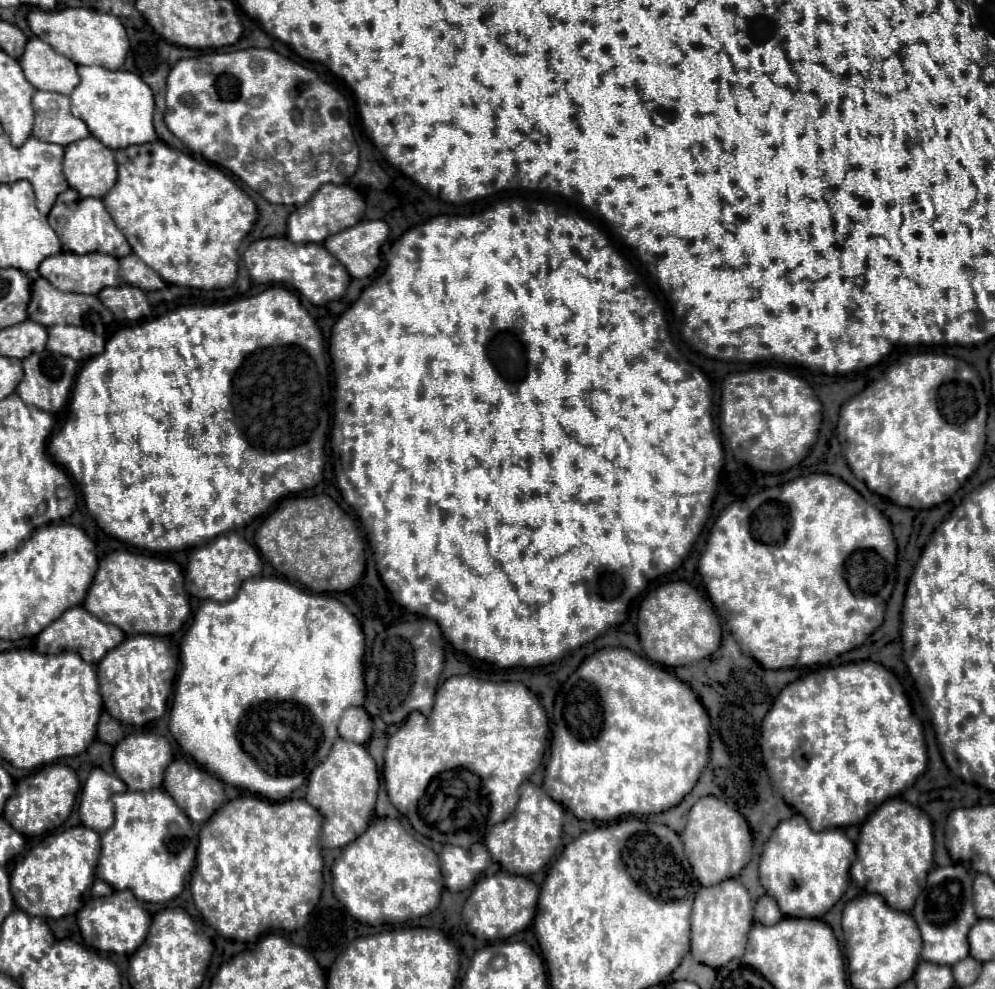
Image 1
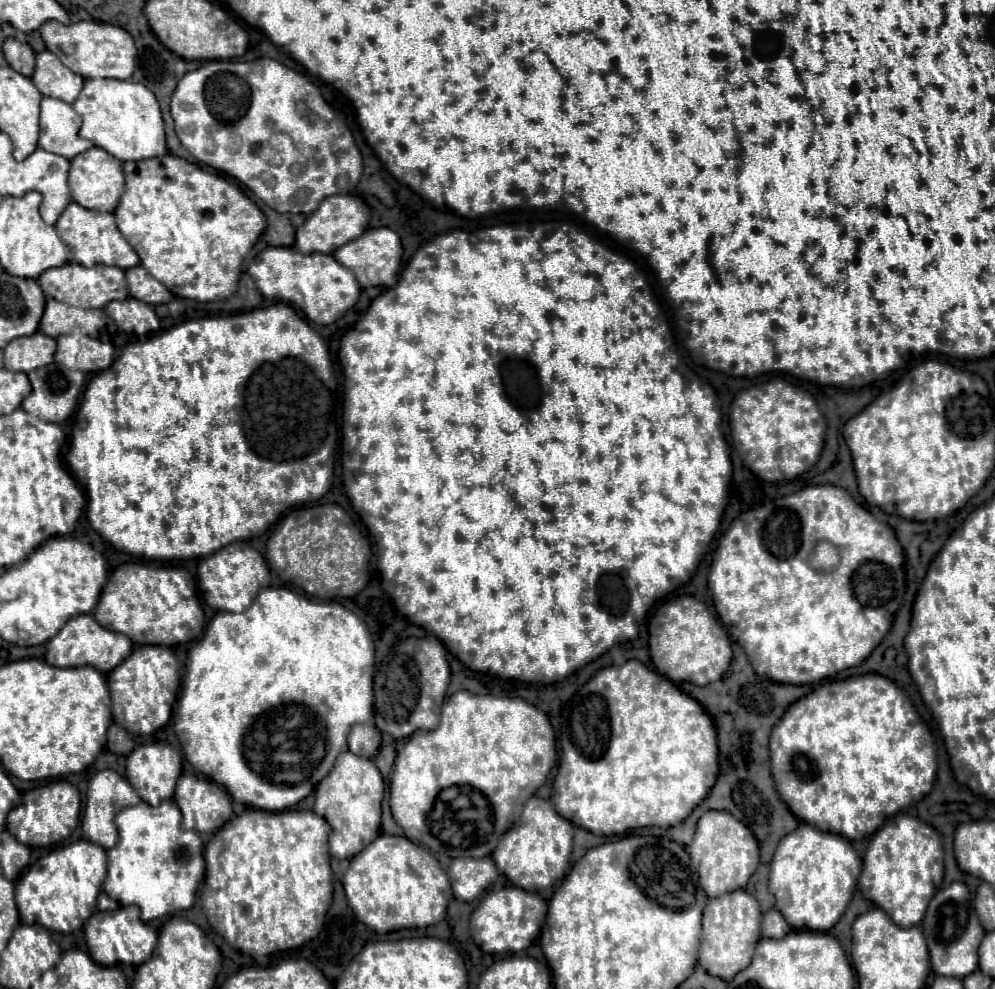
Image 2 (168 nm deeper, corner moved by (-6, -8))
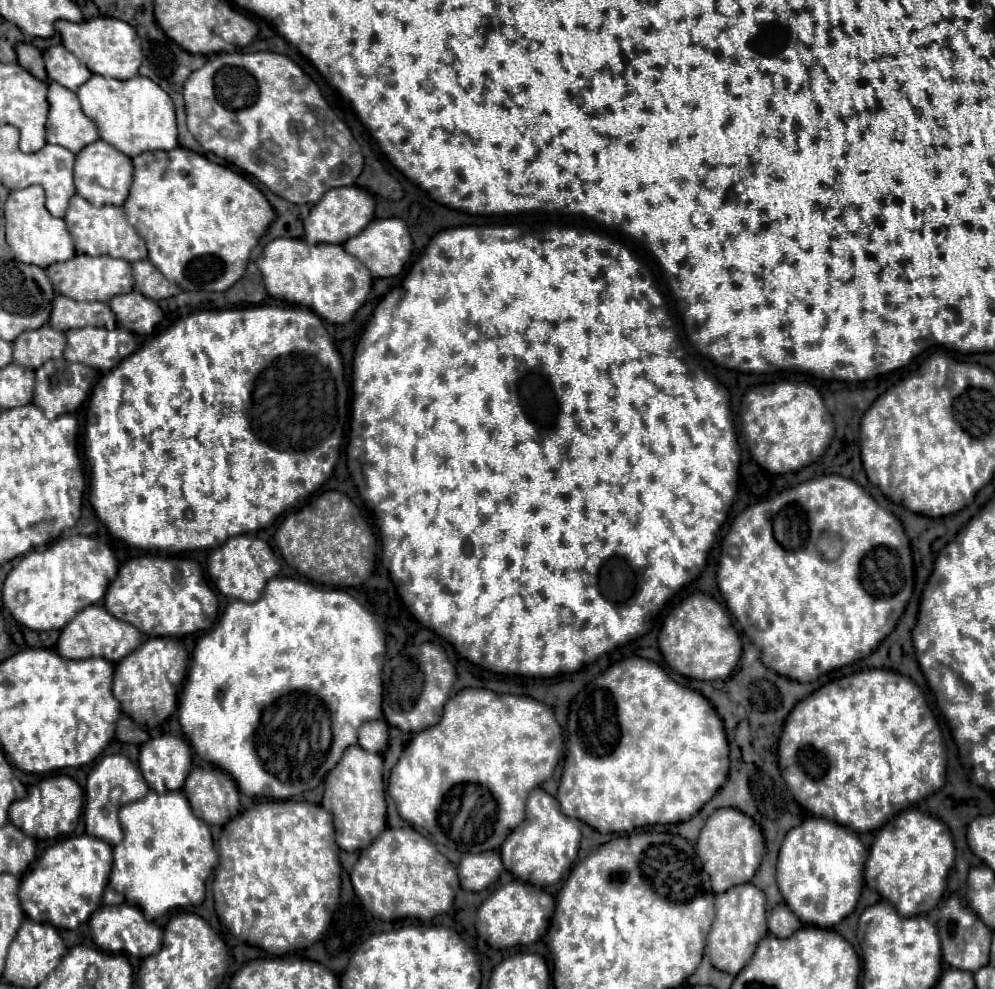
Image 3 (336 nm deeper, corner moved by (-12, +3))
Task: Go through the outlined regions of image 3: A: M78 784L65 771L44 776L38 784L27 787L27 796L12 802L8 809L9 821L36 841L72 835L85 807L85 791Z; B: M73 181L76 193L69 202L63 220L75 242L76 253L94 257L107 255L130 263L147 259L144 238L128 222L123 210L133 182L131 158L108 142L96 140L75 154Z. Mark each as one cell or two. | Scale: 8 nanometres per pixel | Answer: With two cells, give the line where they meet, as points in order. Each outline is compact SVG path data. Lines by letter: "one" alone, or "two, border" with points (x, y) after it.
A: one
B: two, border (76, 193), (96, 205), (110, 204), (122, 207)

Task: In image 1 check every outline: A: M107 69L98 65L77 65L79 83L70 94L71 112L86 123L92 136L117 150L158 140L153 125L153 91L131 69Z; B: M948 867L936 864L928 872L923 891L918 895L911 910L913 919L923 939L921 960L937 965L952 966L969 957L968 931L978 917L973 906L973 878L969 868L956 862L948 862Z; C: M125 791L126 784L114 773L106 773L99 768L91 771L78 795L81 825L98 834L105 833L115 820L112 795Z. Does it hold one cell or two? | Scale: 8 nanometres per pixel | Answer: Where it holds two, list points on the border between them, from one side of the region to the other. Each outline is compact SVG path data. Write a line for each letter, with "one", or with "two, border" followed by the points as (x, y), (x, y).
A: one
B: one
C: one

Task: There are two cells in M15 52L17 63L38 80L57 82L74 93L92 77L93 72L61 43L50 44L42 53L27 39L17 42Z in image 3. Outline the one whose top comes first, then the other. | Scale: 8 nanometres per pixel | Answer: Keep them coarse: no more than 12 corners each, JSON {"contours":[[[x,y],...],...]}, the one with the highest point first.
{"contours":[[[30,40],[17,42],[17,63],[48,81],[43,53]],[[61,43],[43,52],[48,81],[74,93],[93,72]]]}

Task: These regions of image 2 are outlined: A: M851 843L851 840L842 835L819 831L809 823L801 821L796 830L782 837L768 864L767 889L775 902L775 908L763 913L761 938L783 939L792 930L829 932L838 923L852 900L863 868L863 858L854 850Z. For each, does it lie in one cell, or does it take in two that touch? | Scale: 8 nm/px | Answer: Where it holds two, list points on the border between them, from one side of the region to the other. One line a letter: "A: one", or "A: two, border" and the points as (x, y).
A: two, border (774, 908), (783, 918), (793, 929)

